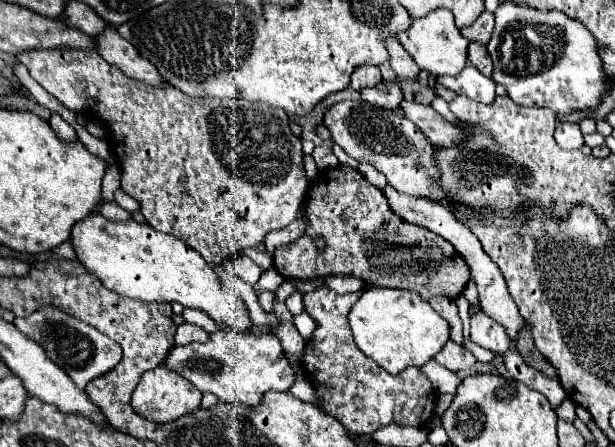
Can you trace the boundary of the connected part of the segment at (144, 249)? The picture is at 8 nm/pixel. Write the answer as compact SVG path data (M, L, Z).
M95 211L73 227L71 243L85 269L119 295L139 301L177 301L183 307L207 313L217 325L229 325L235 333L249 333L251 329L245 301L239 295L229 295L209 263L173 235L159 233L133 219L115 223Z

